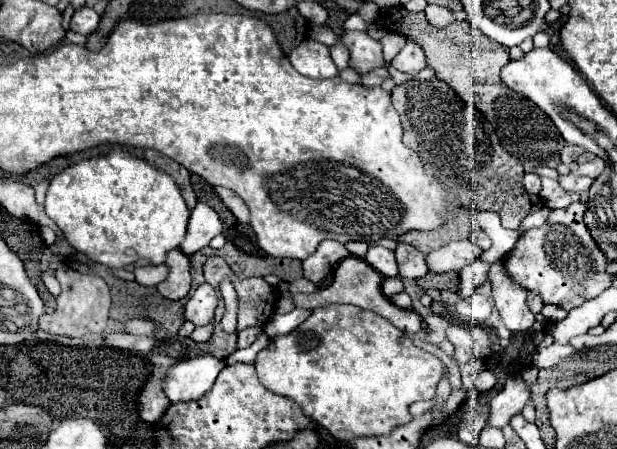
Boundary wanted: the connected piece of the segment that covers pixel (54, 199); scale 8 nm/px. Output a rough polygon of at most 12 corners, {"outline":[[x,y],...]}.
{"outline":[[123,148],[57,174],[45,212],[109,268],[163,264],[191,216]]}

